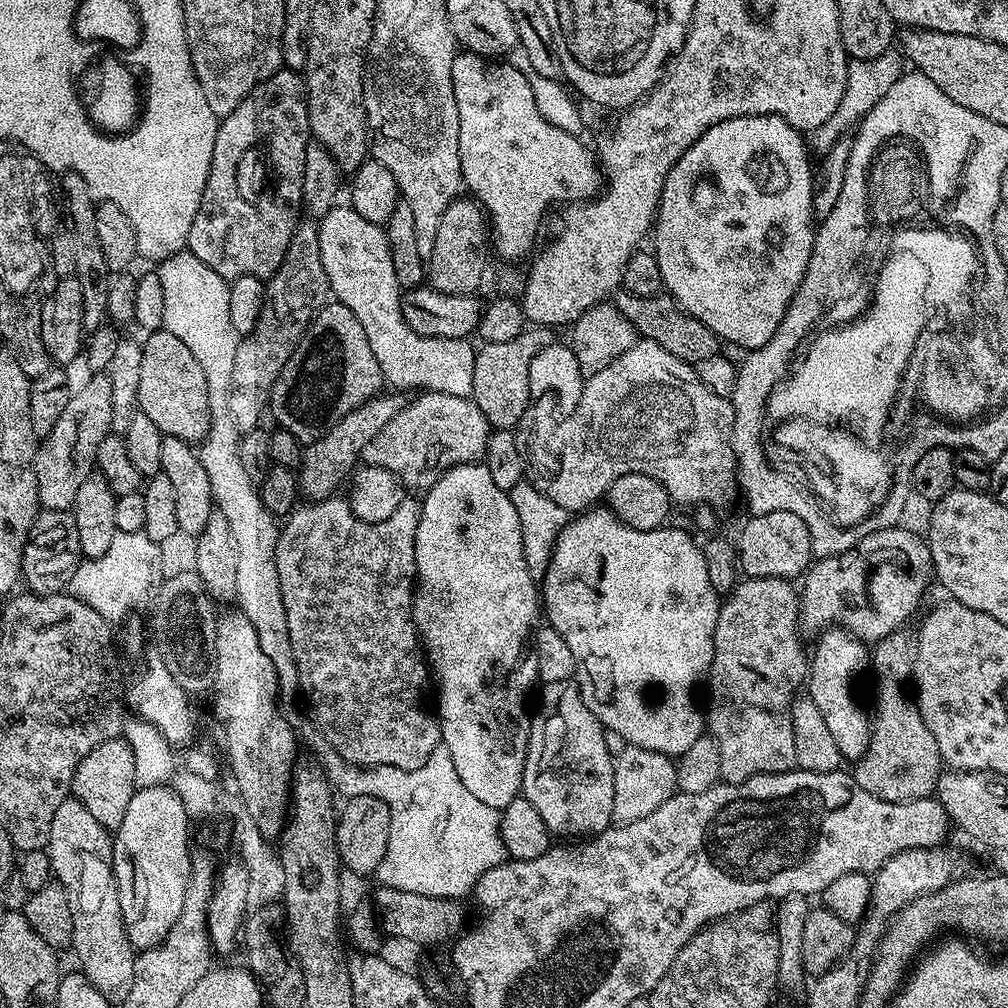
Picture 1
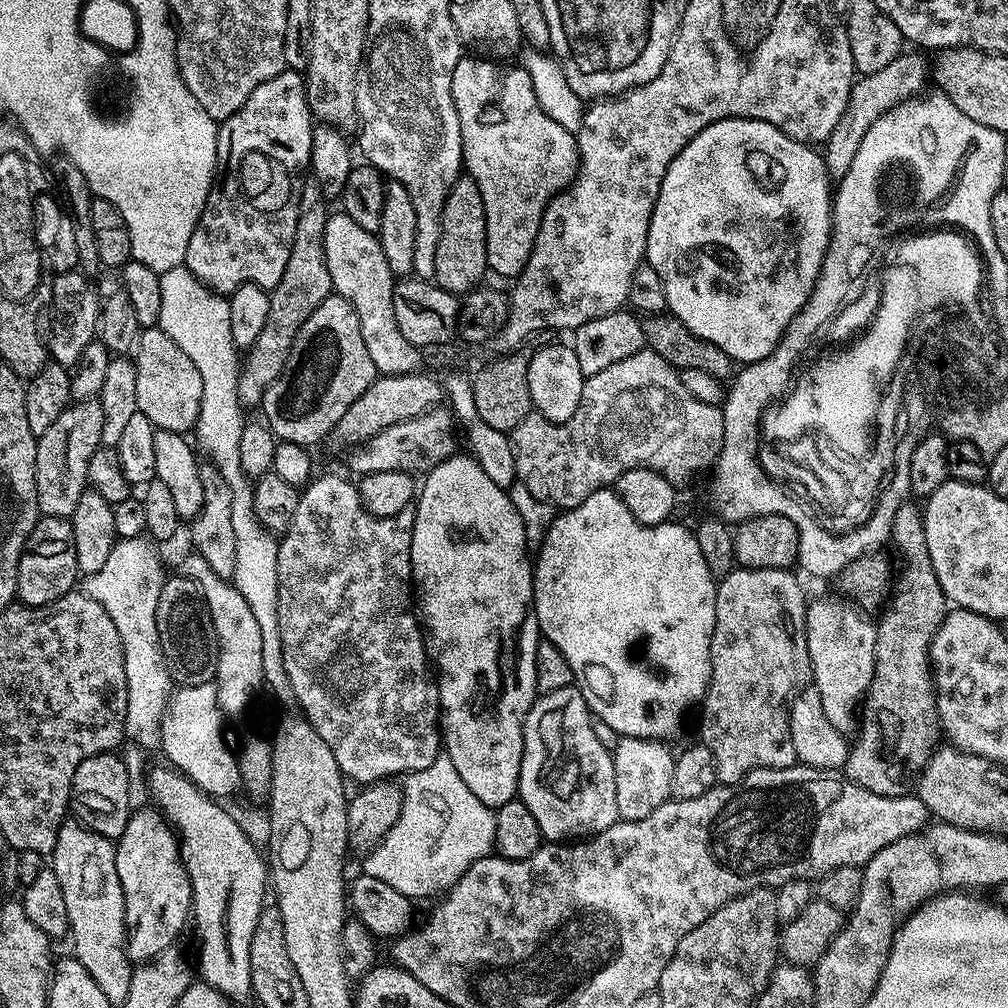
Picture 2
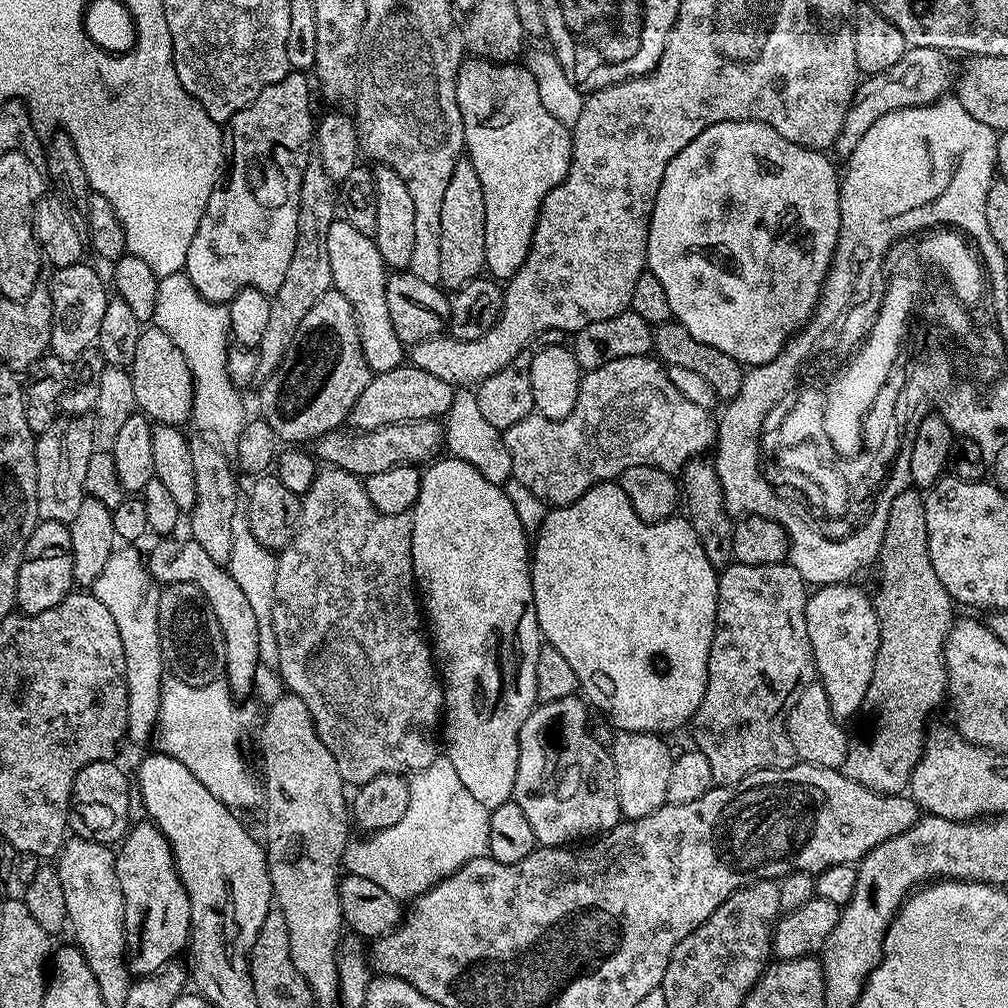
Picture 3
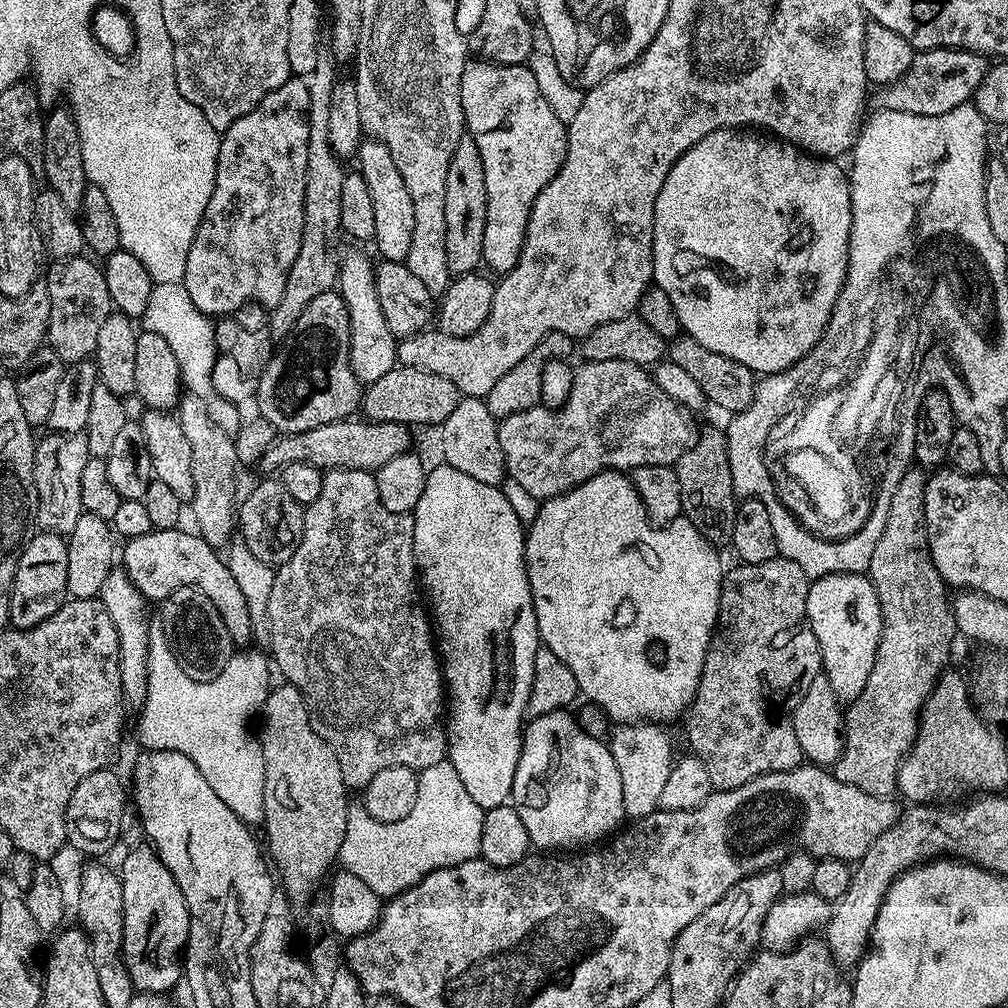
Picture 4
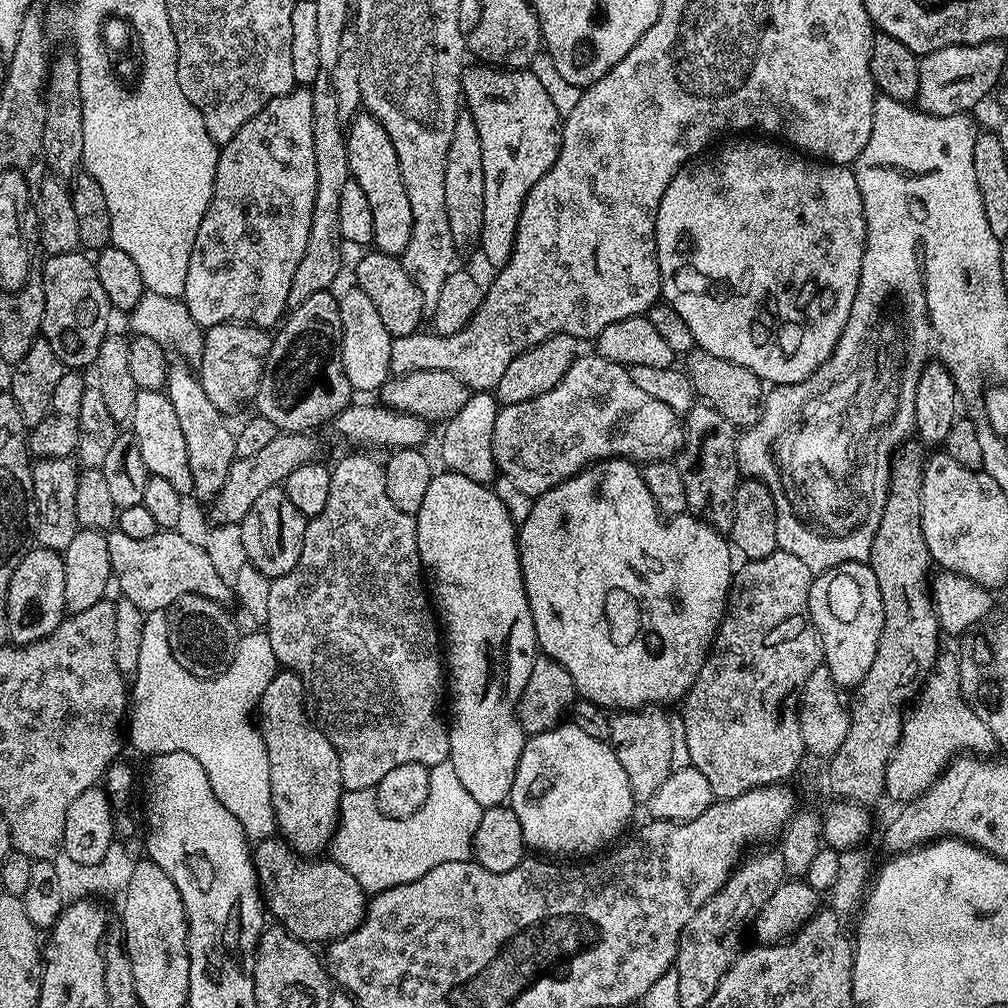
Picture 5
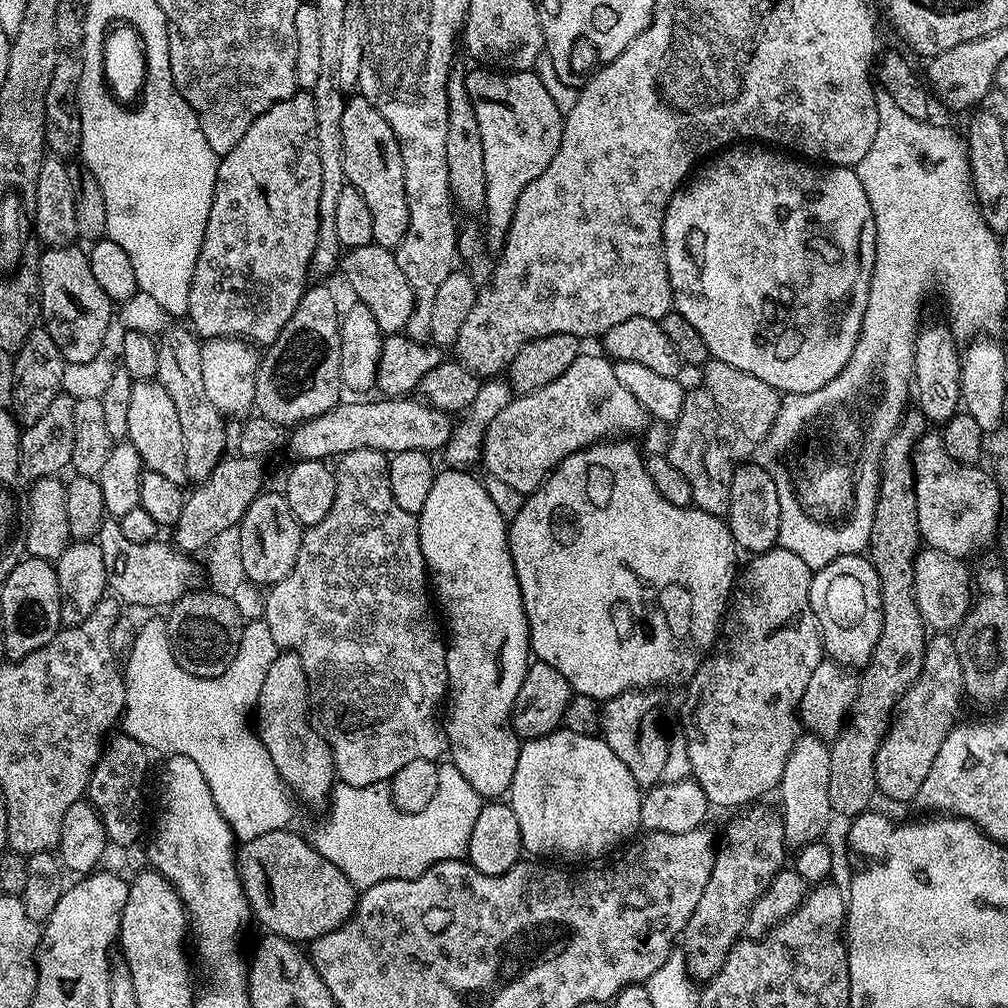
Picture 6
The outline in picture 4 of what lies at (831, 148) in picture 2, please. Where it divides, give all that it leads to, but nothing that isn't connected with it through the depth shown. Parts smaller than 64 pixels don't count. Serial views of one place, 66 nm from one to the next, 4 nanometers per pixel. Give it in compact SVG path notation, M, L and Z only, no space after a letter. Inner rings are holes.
M926 48L913 55L908 75L883 85L877 91L880 93L871 97L870 104L876 110L898 110L923 116L946 114L975 97L989 67L989 61L980 53L968 52L965 48Z

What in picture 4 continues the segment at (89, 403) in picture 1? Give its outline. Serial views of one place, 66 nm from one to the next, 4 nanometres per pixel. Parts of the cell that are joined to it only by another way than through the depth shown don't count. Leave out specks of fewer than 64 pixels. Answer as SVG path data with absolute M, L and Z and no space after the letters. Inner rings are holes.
M47 434L40 436L36 446L34 482L38 490L37 525L45 532L69 537L78 526L78 518L85 512L82 506L82 470L89 460L83 434Z

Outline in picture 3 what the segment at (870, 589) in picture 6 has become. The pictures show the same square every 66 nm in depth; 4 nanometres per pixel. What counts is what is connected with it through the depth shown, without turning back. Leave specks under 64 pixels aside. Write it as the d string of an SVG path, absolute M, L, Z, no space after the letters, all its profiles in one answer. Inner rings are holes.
M852 582L826 584L808 596L804 607L806 634L816 663L818 683L826 690L830 710L841 722L848 722L864 706L866 686L874 674L874 658L878 654L880 620L876 616L874 600Z

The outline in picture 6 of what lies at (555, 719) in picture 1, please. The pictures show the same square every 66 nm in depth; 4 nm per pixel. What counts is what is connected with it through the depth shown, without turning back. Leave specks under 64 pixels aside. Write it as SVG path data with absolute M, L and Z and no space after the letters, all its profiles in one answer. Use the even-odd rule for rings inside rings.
M557 730L542 738L521 743L518 766L514 770L510 789L510 803L518 817L523 851L532 855L529 857L543 858L548 862L596 862L599 856L607 852L615 853L621 845L637 835L641 799L642 789L638 782L634 782L634 774L626 770L626 762L622 762L622 758L618 758L618 754L614 754L614 750L610 750L610 746L599 735L587 736Z

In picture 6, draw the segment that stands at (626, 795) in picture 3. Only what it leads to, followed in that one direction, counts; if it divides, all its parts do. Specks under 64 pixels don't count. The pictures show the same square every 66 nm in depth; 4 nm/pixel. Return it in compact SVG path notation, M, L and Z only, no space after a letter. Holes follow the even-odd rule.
M633 690L623 692L614 698L603 701L600 713L600 727L602 738L626 762L626 770L634 774L634 782L638 782L641 789L647 790L665 779L664 771L668 768L668 736L664 733L664 724L660 721L660 707L664 704L664 696L660 690Z

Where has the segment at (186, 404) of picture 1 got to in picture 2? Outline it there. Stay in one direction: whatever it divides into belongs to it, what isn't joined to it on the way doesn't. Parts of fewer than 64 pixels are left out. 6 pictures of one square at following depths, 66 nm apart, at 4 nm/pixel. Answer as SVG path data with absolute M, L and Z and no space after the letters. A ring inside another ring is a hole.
M159 326L139 333L134 345L136 377L138 378L137 412L146 414L155 428L171 432L191 433L202 410L202 374L190 362L182 346L170 338Z

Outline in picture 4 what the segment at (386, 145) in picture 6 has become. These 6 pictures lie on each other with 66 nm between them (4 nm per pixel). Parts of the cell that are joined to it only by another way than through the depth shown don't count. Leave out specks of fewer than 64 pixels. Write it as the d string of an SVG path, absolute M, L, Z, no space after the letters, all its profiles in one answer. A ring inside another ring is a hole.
M365 138L354 157L355 167L366 178L370 199L374 201L374 247L380 251L380 260L407 261L410 241L414 239L414 201L406 191L406 182L398 174L398 162L390 158L390 150L375 138Z

